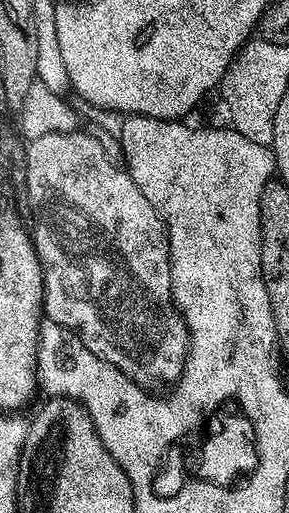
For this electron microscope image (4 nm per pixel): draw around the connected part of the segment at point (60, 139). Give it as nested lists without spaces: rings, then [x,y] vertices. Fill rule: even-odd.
[[[81,132],[41,135],[32,140],[27,155],[29,170],[34,174],[58,174],[56,184],[65,187],[63,201],[95,201],[95,205],[103,205],[103,237],[95,237],[95,247],[99,247],[95,309],[95,315],[99,315],[99,357],[113,363],[113,367],[141,386],[155,387],[151,385],[163,385],[166,381],[174,383],[187,362],[189,334],[171,293],[171,245],[167,242],[167,226],[153,203],[141,195],[141,187],[137,187],[126,168],[118,160],[111,161],[97,138]]]

